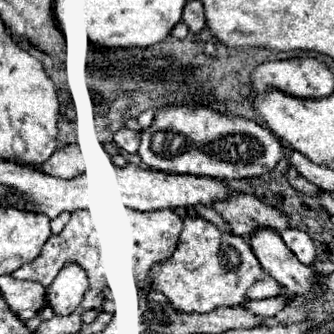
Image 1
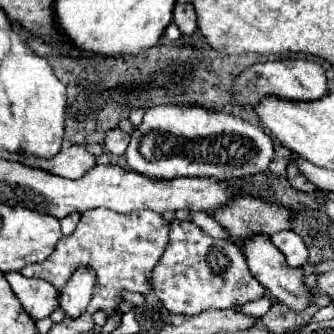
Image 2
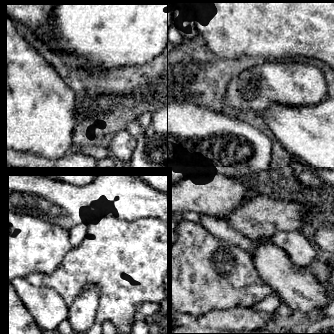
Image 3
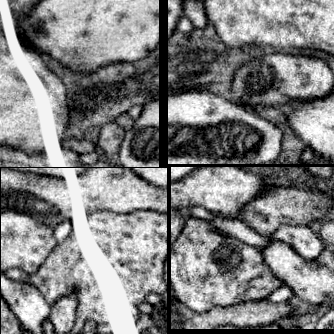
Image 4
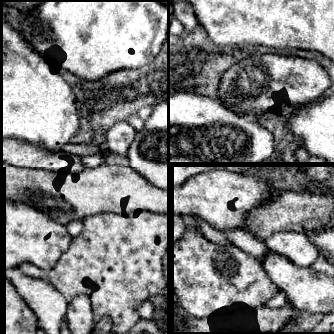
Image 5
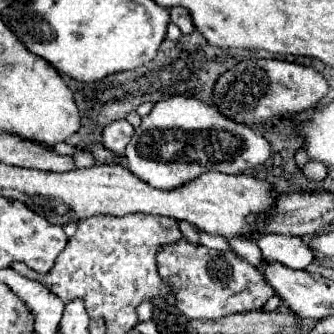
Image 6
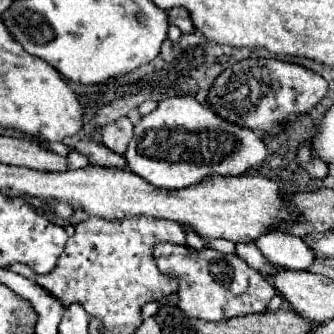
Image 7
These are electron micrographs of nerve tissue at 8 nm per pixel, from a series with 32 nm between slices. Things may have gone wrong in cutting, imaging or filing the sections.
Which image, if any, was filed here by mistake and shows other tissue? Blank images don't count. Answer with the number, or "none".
none

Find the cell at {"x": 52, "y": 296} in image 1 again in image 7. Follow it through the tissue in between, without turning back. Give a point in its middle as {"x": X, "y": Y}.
{"x": 74, "y": 328}

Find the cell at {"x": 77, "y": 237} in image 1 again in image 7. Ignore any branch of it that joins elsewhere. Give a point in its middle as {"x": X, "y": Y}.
{"x": 109, "y": 266}

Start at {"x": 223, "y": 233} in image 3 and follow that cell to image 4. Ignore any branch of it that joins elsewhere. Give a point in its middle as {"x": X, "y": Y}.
{"x": 231, "y": 226}

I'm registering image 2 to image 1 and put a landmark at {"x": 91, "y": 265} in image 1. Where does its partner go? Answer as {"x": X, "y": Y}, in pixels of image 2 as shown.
{"x": 103, "y": 263}

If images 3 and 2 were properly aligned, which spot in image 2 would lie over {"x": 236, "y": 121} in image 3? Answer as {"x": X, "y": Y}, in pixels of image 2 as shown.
{"x": 236, "y": 118}

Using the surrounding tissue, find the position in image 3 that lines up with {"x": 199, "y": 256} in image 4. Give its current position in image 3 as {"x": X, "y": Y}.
{"x": 196, "y": 262}

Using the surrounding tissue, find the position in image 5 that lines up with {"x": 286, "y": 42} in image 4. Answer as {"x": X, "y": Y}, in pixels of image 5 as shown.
{"x": 281, "y": 43}

